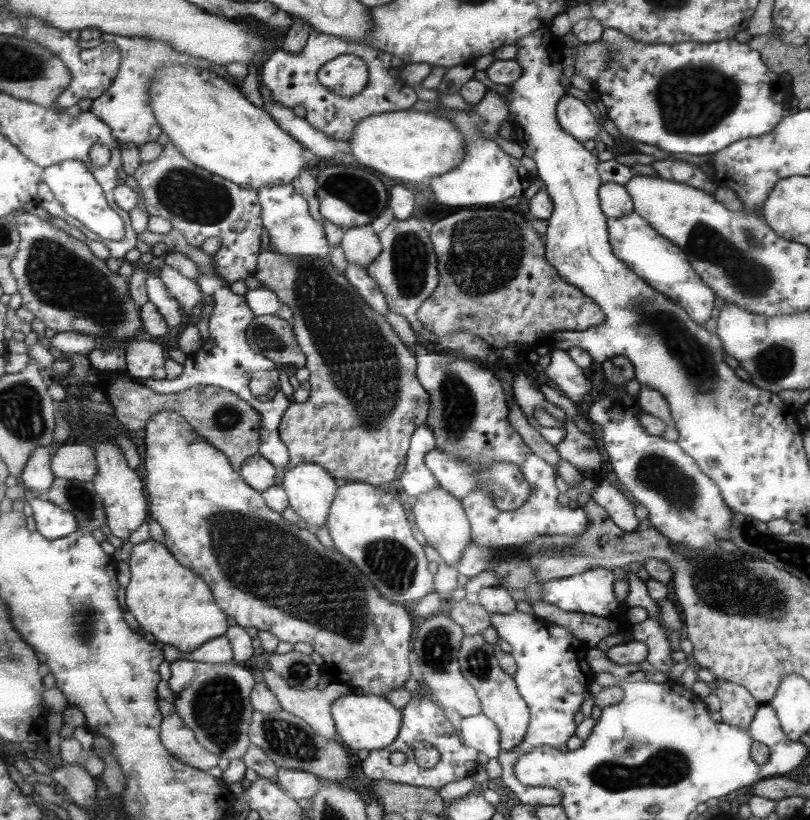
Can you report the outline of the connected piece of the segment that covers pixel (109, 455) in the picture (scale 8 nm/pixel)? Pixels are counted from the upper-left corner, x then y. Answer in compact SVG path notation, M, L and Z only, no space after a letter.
M113 442L95 444L95 450L97 450L97 462L99 462L99 474L93 480L95 488L107 506L105 510L109 514L109 528L113 536L119 536L123 542L127 542L127 538L151 518L151 504L149 504L149 498L145 496L147 484L143 484L139 472L129 468L127 458L123 456L123 450L117 444Z

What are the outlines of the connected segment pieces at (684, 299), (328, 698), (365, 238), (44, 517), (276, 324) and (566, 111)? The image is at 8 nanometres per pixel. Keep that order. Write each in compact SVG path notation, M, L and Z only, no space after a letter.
M635 212L617 220L611 218L607 226L609 226L609 246L613 246L613 254L621 258L621 262L625 262L629 270L633 270L633 274L637 274L637 278L641 278L649 288L677 302L697 324L703 326L703 322L709 318L713 310L715 292L709 290L705 282L701 282L697 270L693 270L693 264L685 256L685 250L679 250L677 246L673 246L673 242L669 242L669 238L657 234L657 230L653 230L649 222L645 222L645 218L637 216Z
M269 670L263 674L263 680L267 682L269 690L273 690L273 694L279 698L281 706L283 706L283 712L289 712L301 720L305 720L321 738L325 738L327 742L337 742L337 722L333 720L333 704L335 700L341 700L341 696L351 696L355 692L355 688L349 688L345 684L339 684L339 682L331 682L329 688L325 690L295 690L287 684L287 680L283 676L279 676L275 670Z
M361 226L347 230L343 240L343 250L347 262L357 262L369 268L383 254L383 244L381 238L373 232L373 226Z
M31 496L31 508L33 508L33 518L37 522L37 530L47 536L49 540L61 540L67 536L73 536L79 532L77 524L77 514L69 512L47 498L37 498Z
M257 316L249 328L249 346L281 368L307 366L309 358L297 344L295 326L281 316Z
M565 96L557 108L557 116L563 124L563 128L573 134L581 144L585 140L595 138L595 134L599 132L597 122L593 120L593 116L589 114L589 110L585 108L585 104L573 96Z

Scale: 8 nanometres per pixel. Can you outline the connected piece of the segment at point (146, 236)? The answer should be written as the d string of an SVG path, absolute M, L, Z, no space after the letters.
M171 228L167 234L155 234L155 232L143 232L141 234L141 240L139 242L145 242L147 246L155 246L155 244L161 244L161 246L167 246L169 252L175 252L175 254L185 254L189 260L193 260L197 266L201 266L203 274L209 274L209 262L211 262L211 256L203 254L199 248L193 248L189 244L189 240L185 238L185 234L181 234L177 228Z

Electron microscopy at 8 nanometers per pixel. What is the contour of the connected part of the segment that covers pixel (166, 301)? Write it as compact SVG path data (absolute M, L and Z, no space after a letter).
M147 272L147 278L145 278L145 286L147 286L151 302L159 306L161 314L171 324L171 328L177 328L181 324L181 320L183 320L183 314L181 314L181 304L175 298L175 294L167 290L167 286L163 284L161 278L157 278L157 276L149 274L149 272Z

